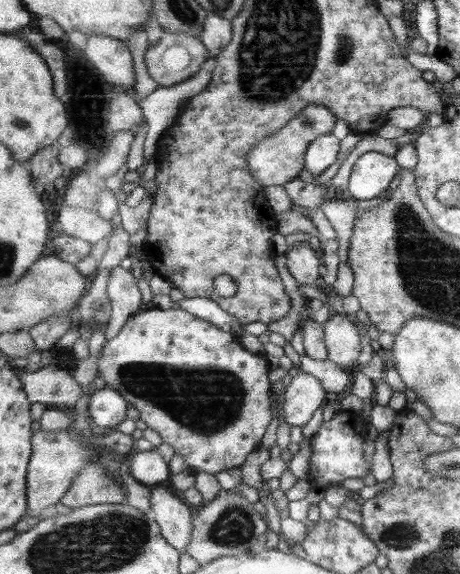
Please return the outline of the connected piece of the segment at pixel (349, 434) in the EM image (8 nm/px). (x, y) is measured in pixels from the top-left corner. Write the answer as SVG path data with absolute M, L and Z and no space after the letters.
M340 411L329 421L323 421L319 430L310 439L312 458L310 461L309 479L314 489L325 491L328 487L340 486L348 478L366 477L371 471L371 463L364 460L364 441L367 422L360 413Z

